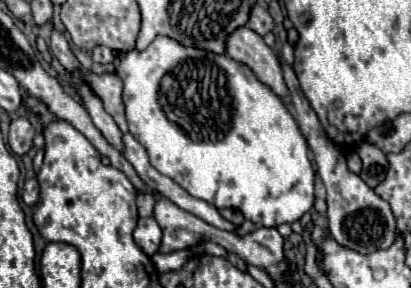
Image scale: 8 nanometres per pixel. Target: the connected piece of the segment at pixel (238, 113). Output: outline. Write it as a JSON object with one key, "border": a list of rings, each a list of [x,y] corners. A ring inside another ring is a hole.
{"border":[[[156,37],[150,43],[150,47],[146,47],[144,51],[132,49],[132,51],[124,53],[118,67],[116,67],[116,73],[124,81],[124,105],[126,105],[126,117],[128,117],[130,133],[148,151],[150,163],[162,175],[174,179],[192,197],[204,199],[206,203],[214,203],[218,209],[222,209],[222,207],[240,209],[242,215],[258,227],[278,227],[278,225],[284,225],[284,223],[300,221],[314,207],[314,169],[312,169],[312,161],[310,161],[310,155],[308,155],[308,143],[306,143],[304,135],[300,133],[300,129],[298,129],[296,121],[292,119],[284,101],[278,99],[266,85],[262,85],[246,65],[242,65],[242,63],[238,63],[238,61],[226,57],[226,55],[216,55],[216,53],[210,53],[210,51],[204,51],[204,49],[194,49],[194,47],[182,47],[168,37]],[[166,77],[178,77],[178,79],[174,79],[172,85],[166,87]]]}

